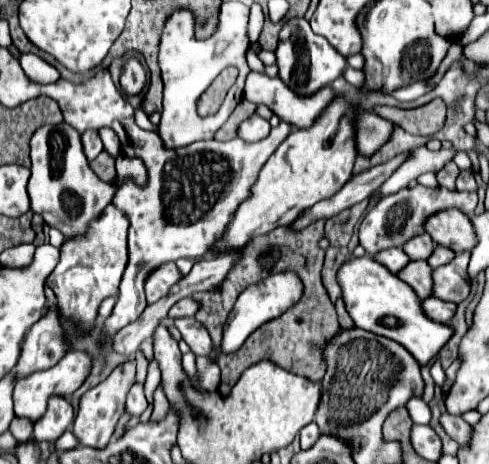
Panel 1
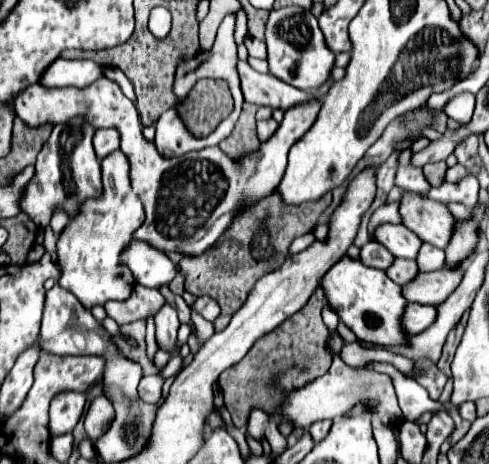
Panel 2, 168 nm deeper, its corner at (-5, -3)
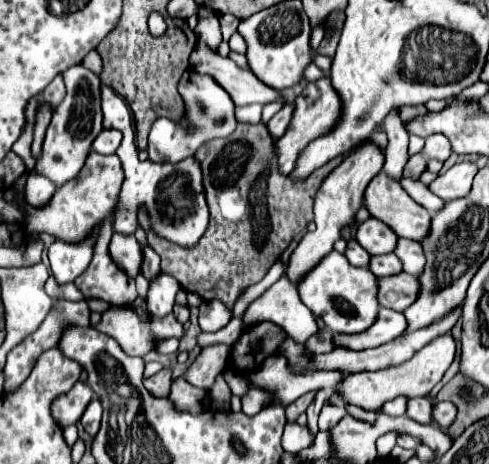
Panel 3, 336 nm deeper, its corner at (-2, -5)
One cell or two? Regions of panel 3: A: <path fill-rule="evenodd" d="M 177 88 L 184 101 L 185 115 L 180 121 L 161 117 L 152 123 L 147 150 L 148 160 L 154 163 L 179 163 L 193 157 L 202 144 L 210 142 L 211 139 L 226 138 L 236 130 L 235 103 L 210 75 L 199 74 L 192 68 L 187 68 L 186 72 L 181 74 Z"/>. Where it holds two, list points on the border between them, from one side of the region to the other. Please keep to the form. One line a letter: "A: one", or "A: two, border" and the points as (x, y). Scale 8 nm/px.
A: one

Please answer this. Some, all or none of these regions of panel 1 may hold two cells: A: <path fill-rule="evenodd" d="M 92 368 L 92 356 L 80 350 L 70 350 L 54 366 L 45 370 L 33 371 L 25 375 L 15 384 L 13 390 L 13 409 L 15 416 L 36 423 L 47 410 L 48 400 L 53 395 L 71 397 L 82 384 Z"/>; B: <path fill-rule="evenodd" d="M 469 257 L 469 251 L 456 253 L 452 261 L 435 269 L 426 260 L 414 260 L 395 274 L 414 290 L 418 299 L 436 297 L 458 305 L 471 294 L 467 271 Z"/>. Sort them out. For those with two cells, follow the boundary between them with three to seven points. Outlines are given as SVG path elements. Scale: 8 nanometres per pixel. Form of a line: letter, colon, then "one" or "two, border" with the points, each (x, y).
A: one
B: two, border (432, 269), (430, 290), (432, 296)

